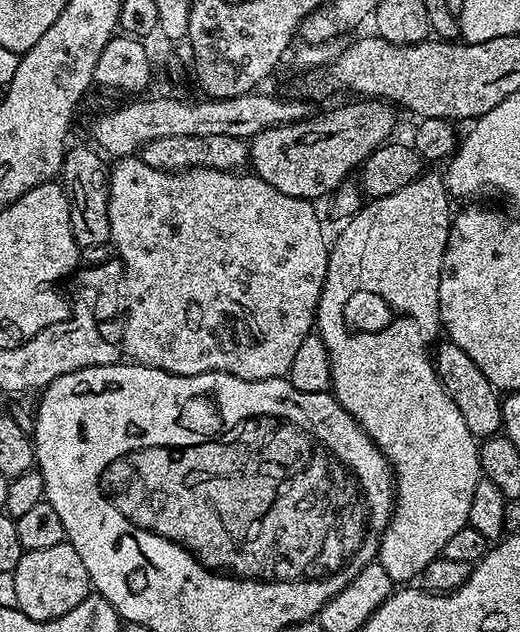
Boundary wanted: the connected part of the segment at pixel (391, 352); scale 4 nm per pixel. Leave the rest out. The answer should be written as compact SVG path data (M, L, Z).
M421 173L410 185L398 189L398 193L390 193L381 199L372 199L365 202L357 215L343 224L344 227L337 237L336 243L331 244L328 252L328 268L326 269L326 281L318 301L316 310L315 330L320 340L328 350L330 361L330 373L332 374L331 394L336 396L342 409L354 417L354 421L365 433L372 438L372 443L388 460L394 476L394 510L387 523L384 524L384 531L381 533L378 546L380 555L378 562L386 573L390 573L393 584L408 585L413 582L430 565L430 561L441 558L444 553L446 541L458 533L458 529L468 526L470 517L470 501L474 501L474 489L482 477L480 469L480 443L476 436L470 433L462 413L458 413L458 405L452 399L452 394L444 388L440 375L436 371L434 362L434 344L437 342L436 334L441 334L442 324L440 322L440 270L444 268L444 250L448 244L448 228L452 225L452 215L448 211L450 196L446 186L446 179L443 174L428 175Z

